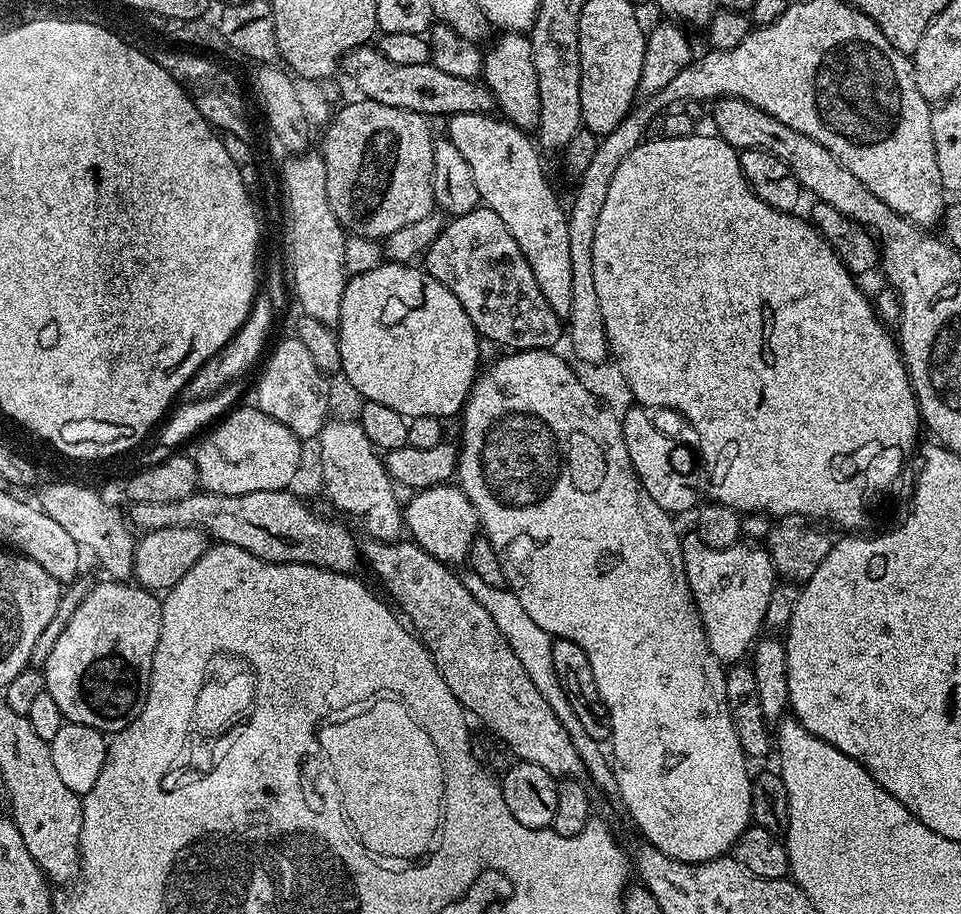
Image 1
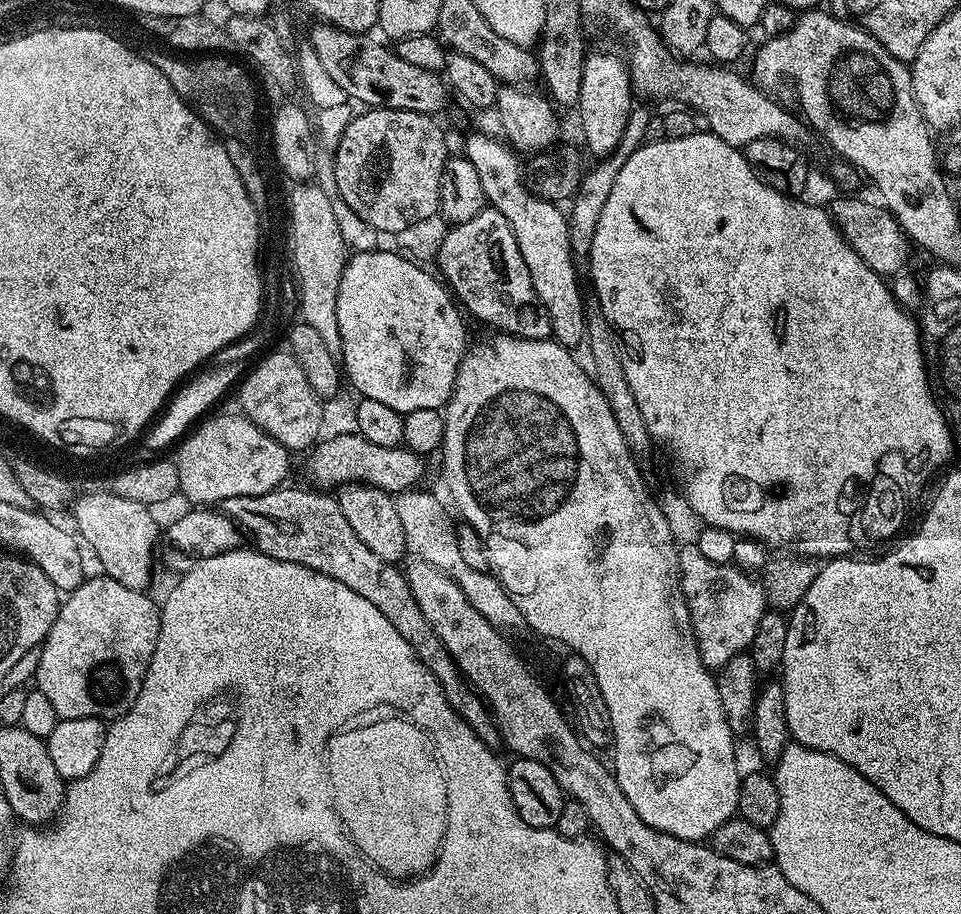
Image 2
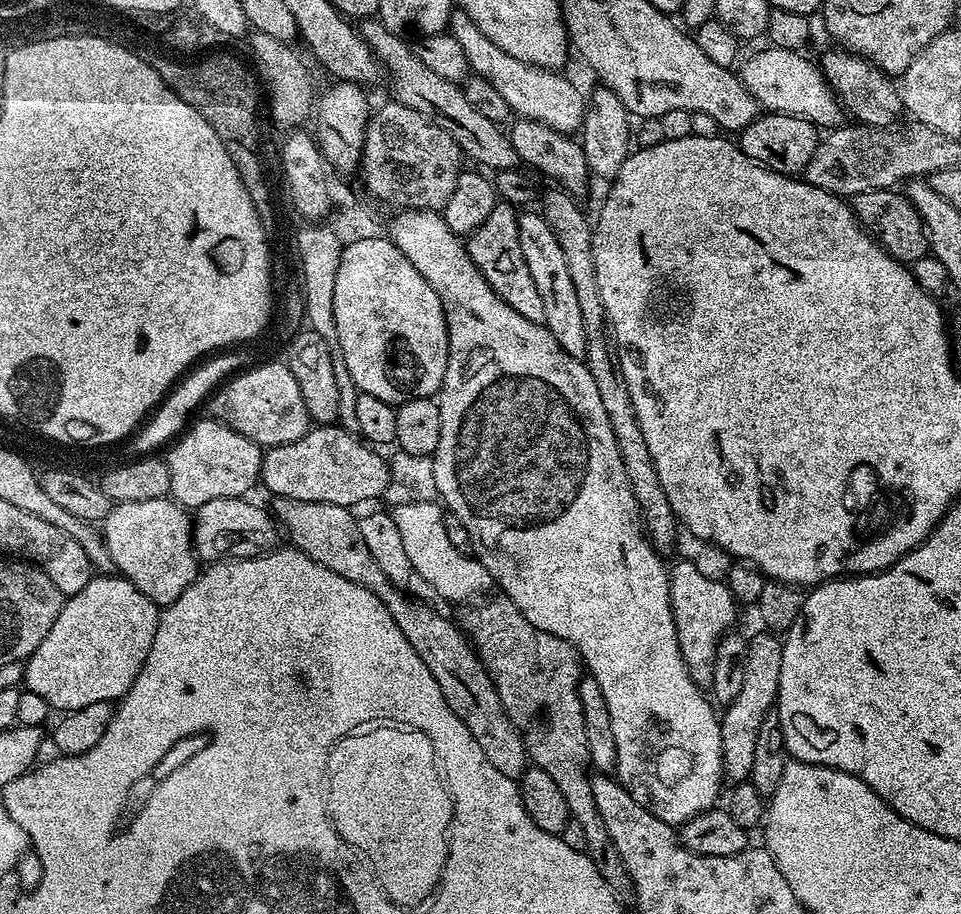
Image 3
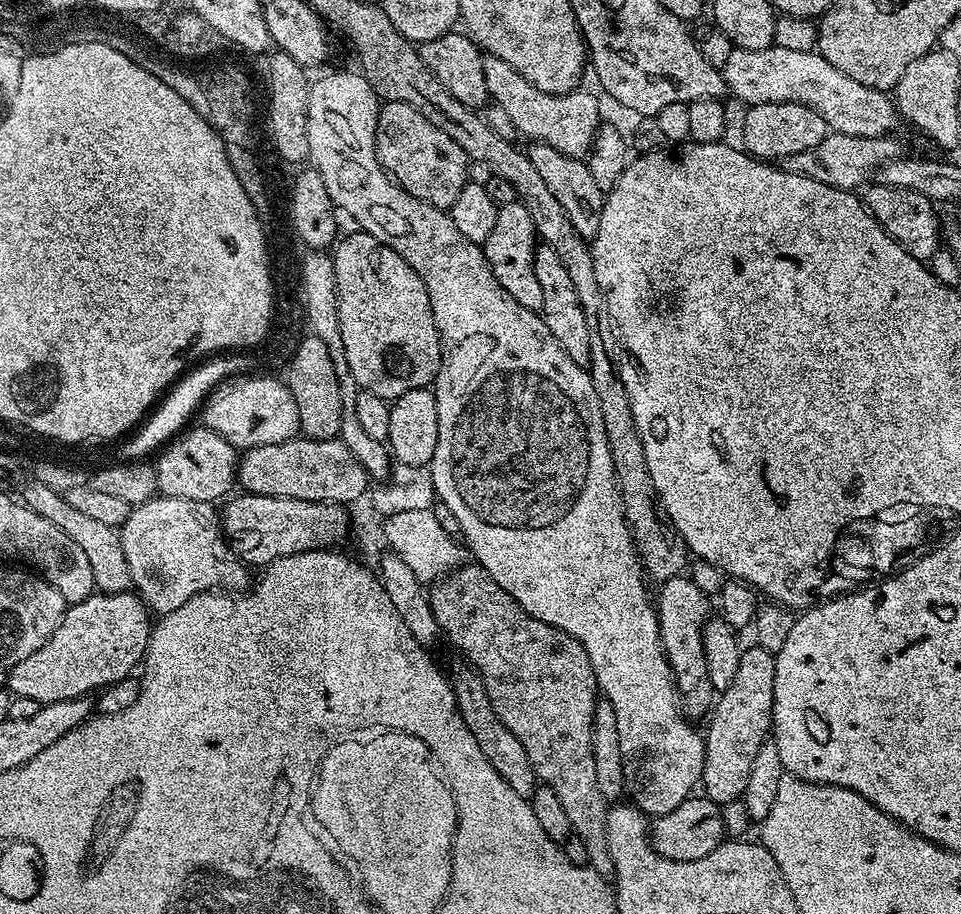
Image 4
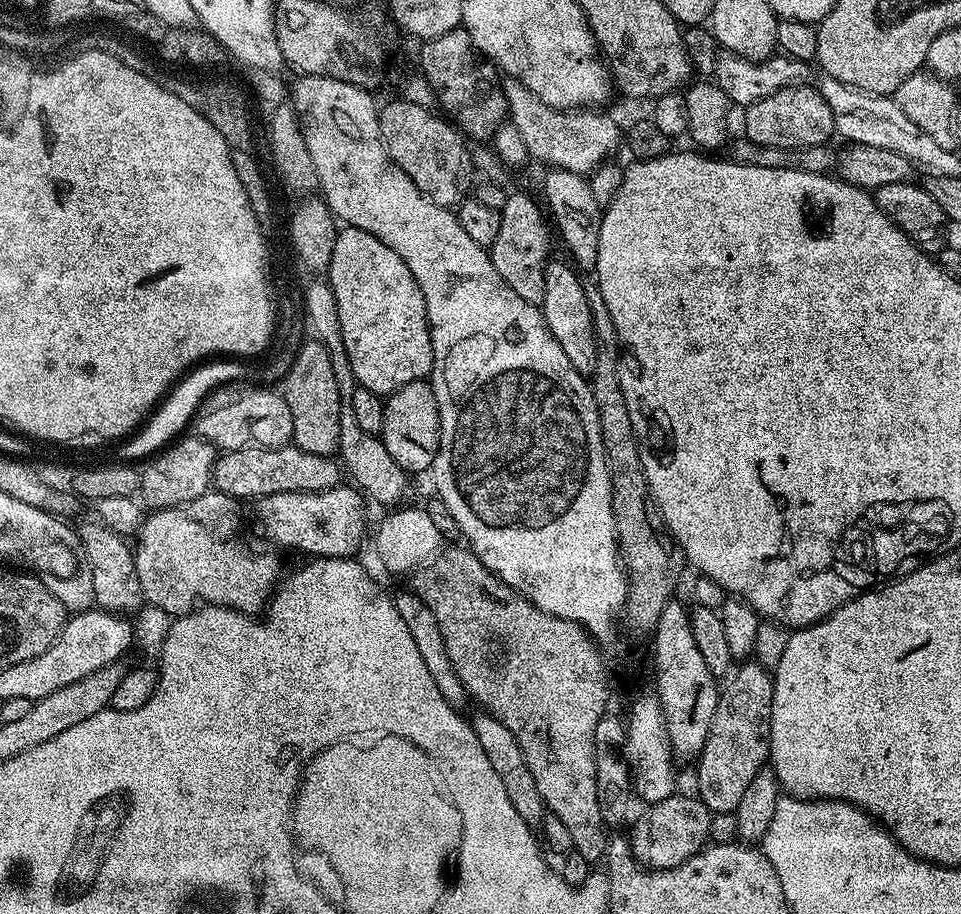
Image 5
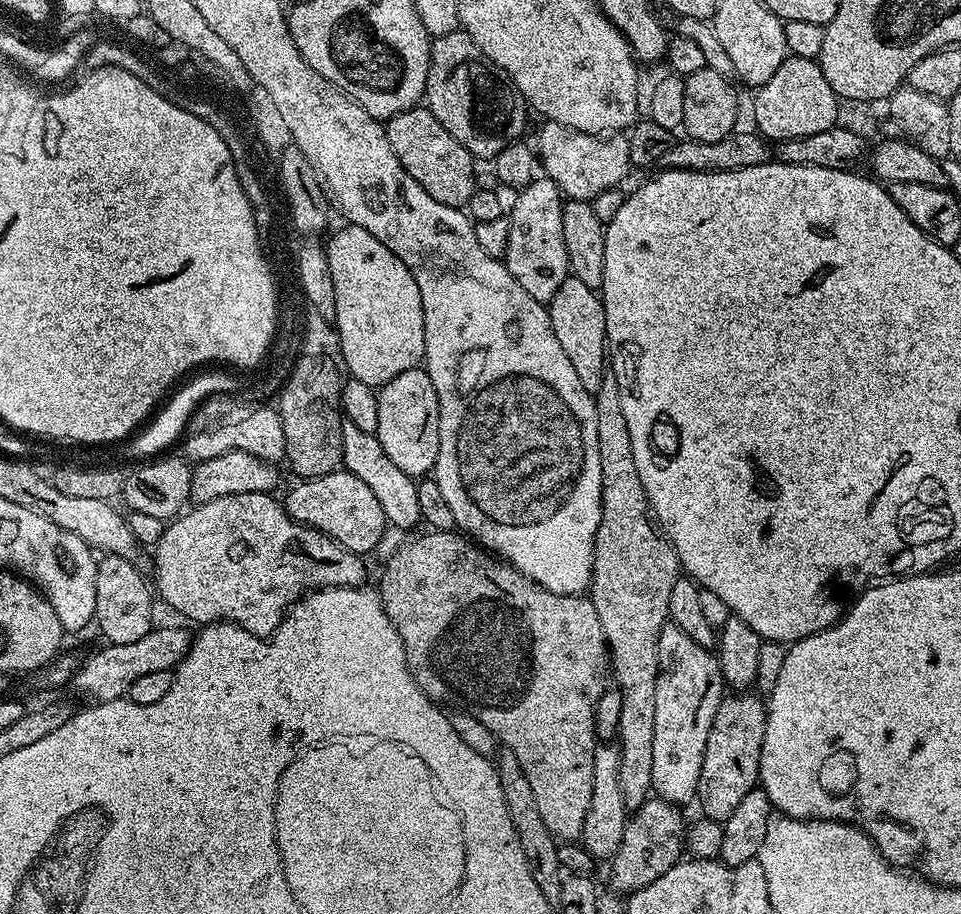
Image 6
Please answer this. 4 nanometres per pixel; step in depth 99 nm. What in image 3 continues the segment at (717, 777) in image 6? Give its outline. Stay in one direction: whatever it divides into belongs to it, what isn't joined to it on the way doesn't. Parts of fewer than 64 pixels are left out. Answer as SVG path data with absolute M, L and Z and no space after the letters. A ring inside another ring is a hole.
M761 631L747 637L746 678L742 681L742 690L738 690L738 698L727 704L719 717L722 738L720 771L723 779L728 782L744 782L751 777L754 766L754 742L758 738L758 730L762 730L766 714L773 711L776 695L780 689L784 642L773 631Z

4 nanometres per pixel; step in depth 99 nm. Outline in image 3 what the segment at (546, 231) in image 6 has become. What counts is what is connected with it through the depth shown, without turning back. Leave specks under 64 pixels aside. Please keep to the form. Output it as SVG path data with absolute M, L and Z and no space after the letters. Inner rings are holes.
M497 202L494 210L490 210L490 218L478 226L478 230L467 237L466 247L474 266L478 266L486 282L505 302L522 318L530 318L530 322L543 324L544 303L538 295L538 286L534 286L534 278L530 278L530 270L526 267L526 258L522 254L522 242L518 242L517 209L507 202Z

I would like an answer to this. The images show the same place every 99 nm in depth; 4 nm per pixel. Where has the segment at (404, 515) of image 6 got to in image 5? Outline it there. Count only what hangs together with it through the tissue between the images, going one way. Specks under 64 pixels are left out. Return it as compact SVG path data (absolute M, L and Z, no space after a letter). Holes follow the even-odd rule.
M314 288L310 292L310 310L312 310L312 318L322 334L324 344L330 354L330 362L333 367L334 378L337 379L337 387L339 392L339 436L340 450L338 453L339 463L342 465L343 471L352 475L351 483L369 501L372 500L376 504L392 504L390 506L399 505L400 499L404 496L404 491L408 488L409 473L405 472L402 466L398 466L398 462L394 462L394 458L390 458L390 450L386 450L383 439L377 433L362 430L362 426L358 426L358 422L354 418L354 406L351 406L354 390L357 382L356 376L353 374L353 367L350 366L349 355L346 354L345 343L342 341L341 323L338 321L337 302L333 296L332 290L324 290L324 288Z

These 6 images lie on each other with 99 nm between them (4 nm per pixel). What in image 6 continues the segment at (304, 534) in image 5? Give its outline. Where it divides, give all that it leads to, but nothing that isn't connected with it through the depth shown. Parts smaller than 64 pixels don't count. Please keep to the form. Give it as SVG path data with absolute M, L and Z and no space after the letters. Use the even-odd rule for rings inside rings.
M337 470L296 483L300 484L294 485L289 490L288 497L283 497L282 500L290 519L299 524L307 524L309 528L316 528L323 536L329 536L351 552L372 554L377 551L386 529L386 521L378 498L359 478L354 478L354 474L349 472Z

